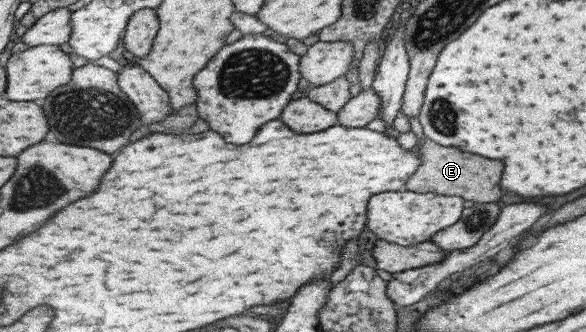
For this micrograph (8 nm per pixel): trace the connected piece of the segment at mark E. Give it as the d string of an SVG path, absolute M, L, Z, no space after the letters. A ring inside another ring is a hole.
M409 117L407 120L417 140L420 139L416 152L419 155L420 165L416 173L412 173L412 177L406 181L404 189L414 193L458 196L466 201L474 201L476 204L492 203L502 197L502 191L498 187L500 173L502 173L500 161L488 161L486 157L476 157L452 147L440 147L422 135L417 117Z

